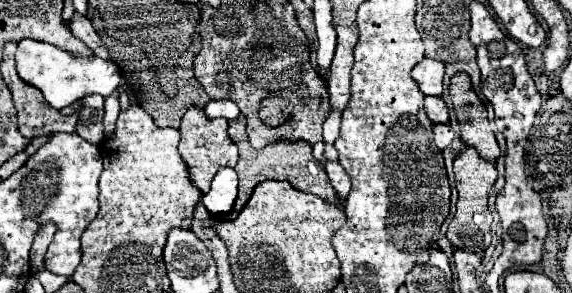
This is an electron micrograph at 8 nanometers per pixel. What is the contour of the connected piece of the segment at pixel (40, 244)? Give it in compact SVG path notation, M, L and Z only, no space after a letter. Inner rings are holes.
M47 222L45 226L41 226L41 228L37 230L35 240L33 240L33 246L31 246L31 256L29 256L31 268L35 268L35 270L45 268L43 256L45 256L47 248L49 248L49 244L51 244L51 240L53 240L55 230L57 230L57 228L55 228L55 224L51 224L51 222Z

